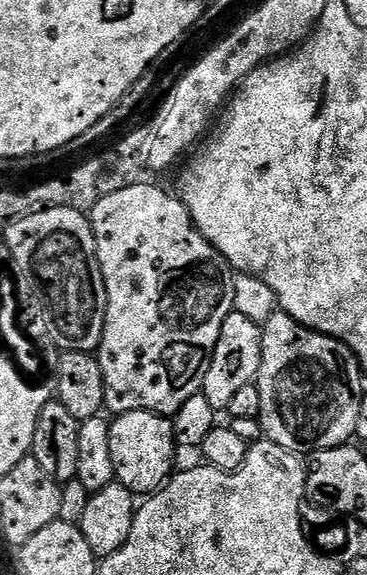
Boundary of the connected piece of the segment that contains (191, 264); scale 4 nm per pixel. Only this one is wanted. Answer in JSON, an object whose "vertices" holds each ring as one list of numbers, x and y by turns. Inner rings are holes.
{"vertices":[[150,181,138,183,129,189,121,189,117,193,109,193,109,197,101,197,101,201,97,201,97,205,91,208,89,218,95,234,97,257,107,290,105,325,97,352,101,371,105,377,106,410,108,412,111,410,111,413,115,415,124,415,130,411,152,411,158,415,174,417,181,409,181,405,185,405,185,401,189,401,189,397,202,392,205,373,209,373,209,365,213,357,213,349,217,345,217,337,221,337,221,325,225,325,225,317,229,317,229,313,235,309,233,305,233,281,236,272,228,263,227,258,195,227,189,209,179,200,178,194,171,192,170,195,169,192,154,187]]}

